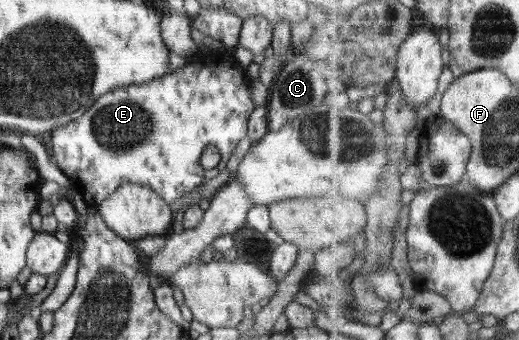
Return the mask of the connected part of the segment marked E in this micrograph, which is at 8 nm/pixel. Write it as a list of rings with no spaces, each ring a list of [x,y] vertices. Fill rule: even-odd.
[[[227,51],[198,52],[187,59],[183,68],[171,70],[167,76],[146,84],[119,87],[99,96],[85,114],[52,131],[52,153],[73,190],[81,194],[88,205],[98,207],[119,186],[129,183],[143,184],[157,192],[167,204],[173,204],[226,168],[239,141],[248,134],[248,122],[256,109],[251,99],[250,82],[253,80],[245,68],[236,63],[234,56],[228,57]],[[207,146],[217,147],[221,154],[219,164],[210,171],[201,165],[201,156]]]

